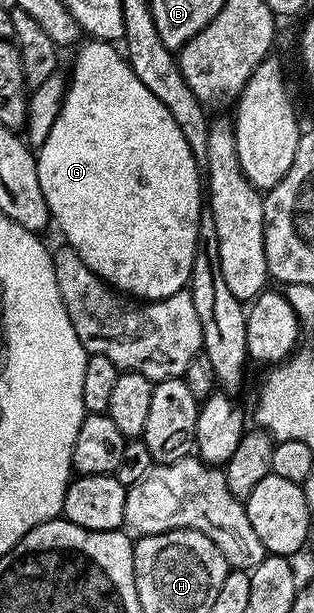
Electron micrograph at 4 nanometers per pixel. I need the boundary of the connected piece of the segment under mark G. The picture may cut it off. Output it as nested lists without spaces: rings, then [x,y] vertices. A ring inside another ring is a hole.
[[[86,40],[77,47],[77,50],[74,71],[68,74],[66,99],[62,102],[60,116],[56,116],[56,124],[52,124],[52,132],[48,132],[48,140],[44,140],[44,144],[36,150],[40,189],[44,192],[44,200],[48,200],[53,225],[55,227],[58,225],[59,232],[66,237],[63,238],[65,245],[72,247],[78,253],[80,260],[88,264],[90,271],[121,293],[138,300],[167,298],[187,289],[190,281],[192,260],[196,256],[196,240],[200,232],[200,220],[204,213],[203,171],[192,156],[192,148],[188,148],[188,140],[184,140],[176,120],[172,120],[172,112],[168,112],[168,108],[164,108],[164,104],[160,104],[160,100],[156,100],[156,96],[152,96],[152,92],[144,88],[144,84],[140,84],[136,72],[132,72],[129,62],[120,53],[115,43]]]

